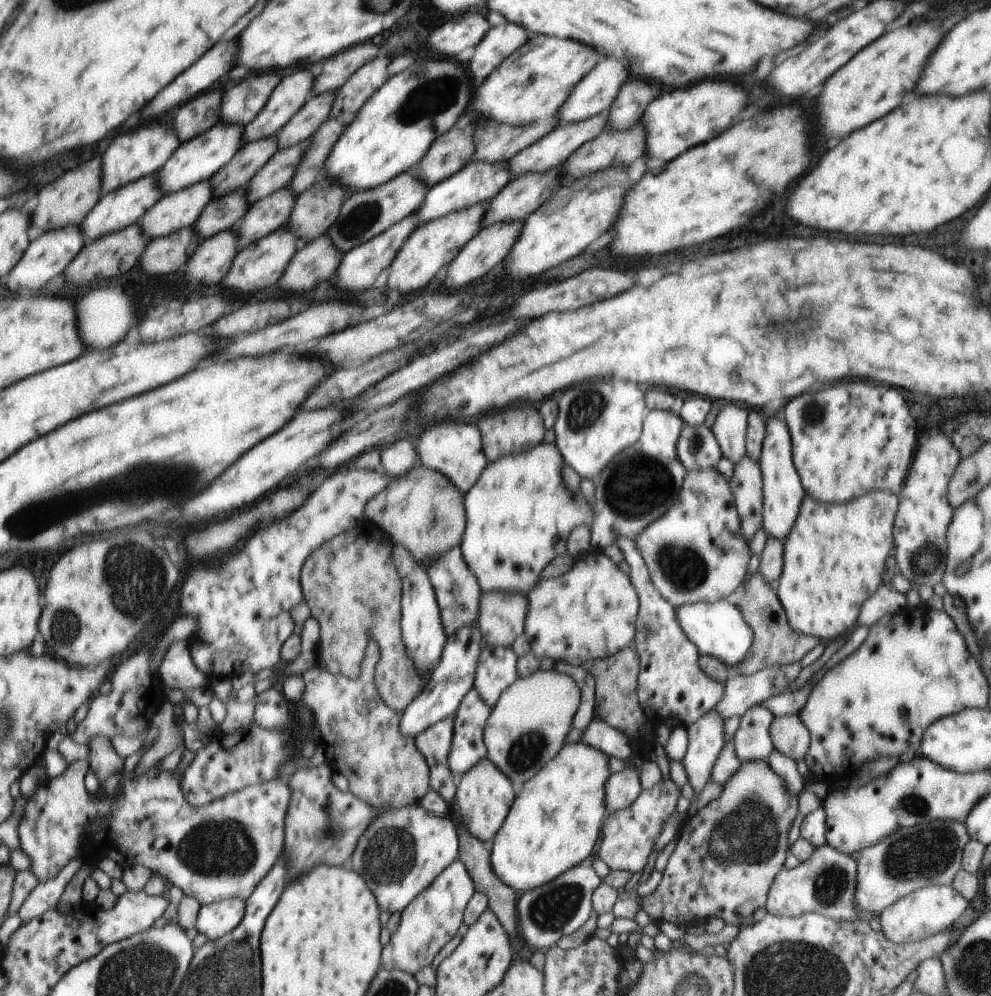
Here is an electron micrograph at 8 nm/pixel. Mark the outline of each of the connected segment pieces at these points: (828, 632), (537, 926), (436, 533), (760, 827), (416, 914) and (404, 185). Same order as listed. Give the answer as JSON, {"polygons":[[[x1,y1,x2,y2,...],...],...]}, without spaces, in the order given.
{"polygons":[[[872,490,844,504,824,504,805,496,792,530,782,541,784,564,774,587,792,630,829,643,844,636,844,632,856,624,860,606,882,584,886,560,892,550,892,526,899,504,899,496,884,490]],[[588,860,560,874,558,878,534,890,518,895,516,911,518,914,519,935,531,950,542,950,556,945,560,938,573,934,592,916,592,896,601,884,601,879]],[[423,465,412,467,408,474,393,478,366,504,363,523,385,533,394,544,402,544,418,566,426,568,448,550,461,546,466,528,463,496,440,472]],[[750,760,741,764,740,770,723,785,720,797,688,817,692,826,704,824,706,828,710,824,708,846,676,846,657,888,642,897,642,910,659,925,668,922,686,929,692,924,705,924,708,918,716,916,724,924,740,926,755,910,766,906,770,886,784,869,789,832,799,812,798,799,786,790,782,778,770,770,766,761]],[[459,859,454,860,402,912,398,930,391,935,390,942,381,952,381,968,416,975,422,968,430,966,442,948,464,930,463,915,475,892,466,864]],[[416,167,405,170,388,182,349,195,342,202,340,215,334,220,334,224,328,228,326,234,332,240,332,244,338,246,342,250,342,254,346,254,355,247,369,242,374,236,386,232,394,224,418,210,428,191,429,186,417,175]]]}

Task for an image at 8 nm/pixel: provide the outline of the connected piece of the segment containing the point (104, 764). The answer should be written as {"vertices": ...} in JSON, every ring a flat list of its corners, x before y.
{"vertices":[[97,736,90,740,88,748,89,768,94,772,99,784,104,784,110,776,120,773,125,764,125,759,117,754,108,738]]}

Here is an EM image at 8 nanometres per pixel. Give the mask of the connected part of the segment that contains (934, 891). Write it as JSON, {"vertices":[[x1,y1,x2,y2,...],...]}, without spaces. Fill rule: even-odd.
{"vertices":[[933,884,900,898,888,906,880,915,880,924,885,938,892,943,914,943,931,938,951,929,954,922,962,916,968,902,951,888,950,884]]}

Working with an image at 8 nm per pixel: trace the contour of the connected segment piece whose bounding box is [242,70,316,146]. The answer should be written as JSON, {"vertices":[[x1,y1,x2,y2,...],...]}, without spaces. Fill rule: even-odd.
{"vertices":[[315,70,285,76,272,91,266,106,245,126,243,146,261,138,276,137,278,131,314,94]]}

